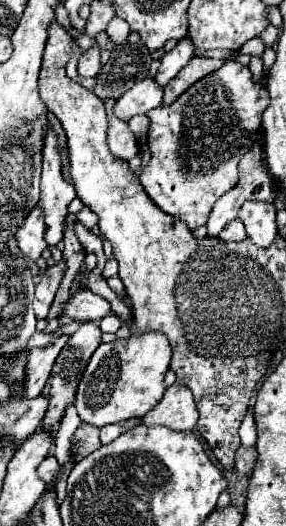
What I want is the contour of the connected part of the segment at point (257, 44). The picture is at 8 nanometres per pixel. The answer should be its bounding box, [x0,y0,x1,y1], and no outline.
[240,38,264,56]

